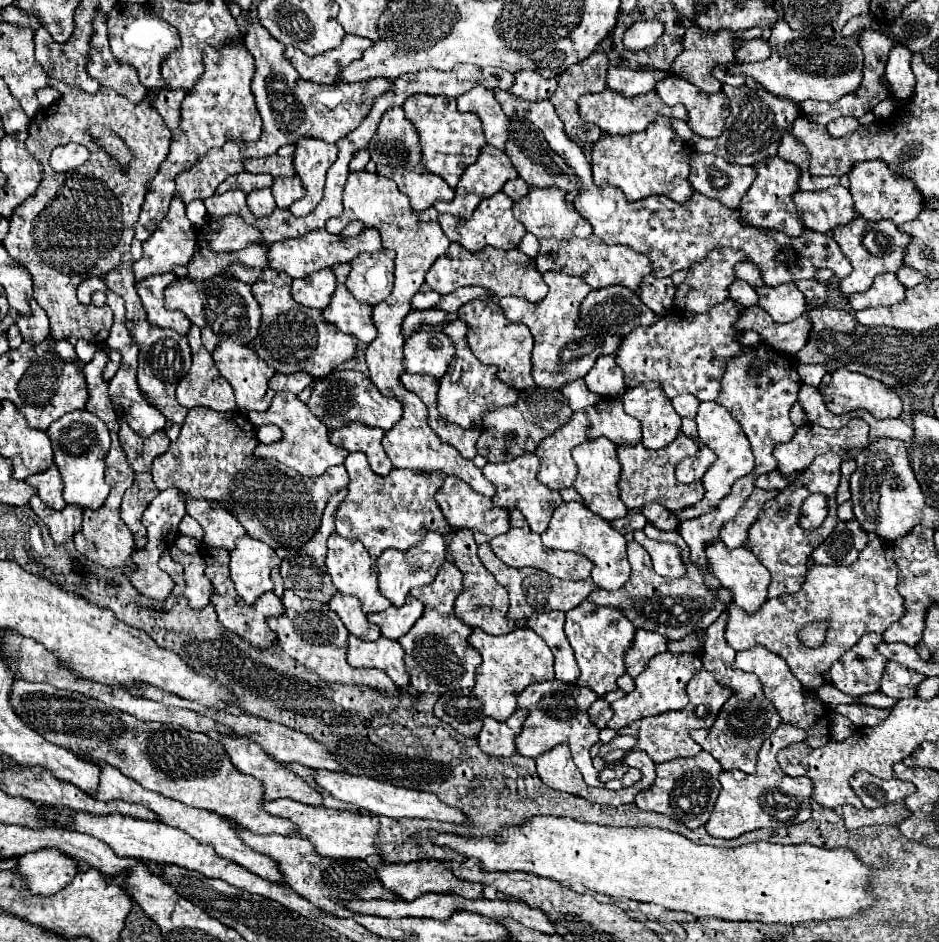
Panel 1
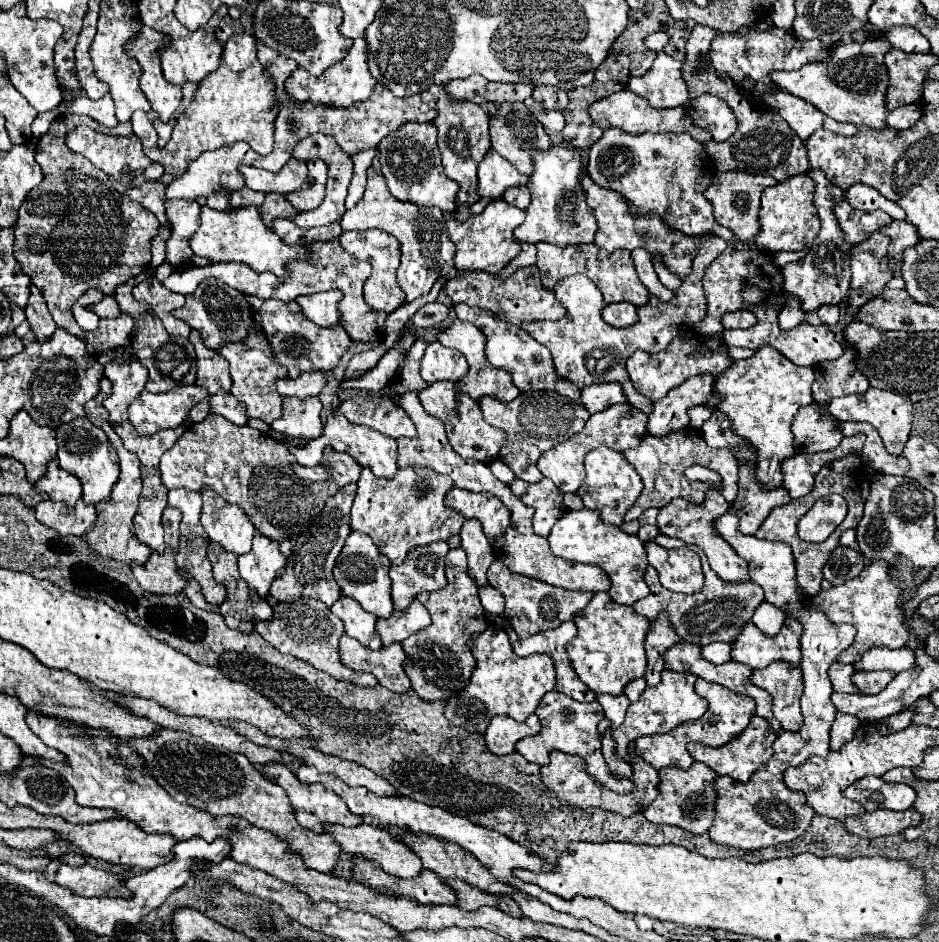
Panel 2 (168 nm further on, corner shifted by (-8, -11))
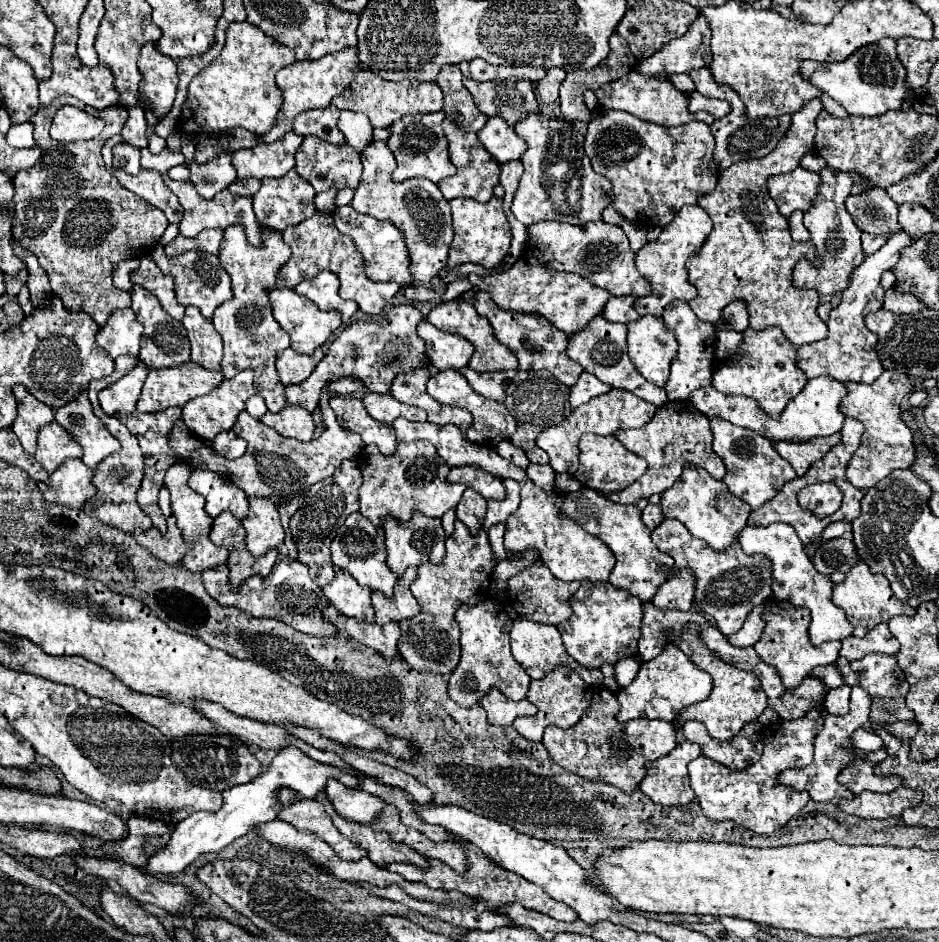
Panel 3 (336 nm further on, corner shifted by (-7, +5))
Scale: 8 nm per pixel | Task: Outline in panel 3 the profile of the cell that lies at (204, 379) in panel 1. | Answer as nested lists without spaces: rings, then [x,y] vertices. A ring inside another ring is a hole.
[[[188,306],[182,326],[188,330],[188,340],[192,344],[192,362],[200,364],[202,368],[218,370],[222,360],[222,344],[220,334],[216,328],[212,328],[212,322],[206,320],[198,308]]]

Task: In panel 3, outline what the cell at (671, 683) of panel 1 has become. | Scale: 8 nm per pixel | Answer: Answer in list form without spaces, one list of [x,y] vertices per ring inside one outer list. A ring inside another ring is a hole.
[[[674,644],[664,646],[662,654],[650,662],[642,662],[636,678],[630,686],[622,688],[616,696],[620,702],[620,710],[616,714],[618,722],[630,722],[636,718],[660,718],[674,722],[682,708],[702,702],[712,688],[712,678],[708,672],[690,662],[690,658]]]

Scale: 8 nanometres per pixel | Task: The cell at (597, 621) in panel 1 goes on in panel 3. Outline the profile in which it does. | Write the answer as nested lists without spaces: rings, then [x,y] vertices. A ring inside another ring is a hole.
[[[584,580],[574,592],[570,606],[572,616],[564,624],[558,624],[558,630],[568,654],[576,662],[586,668],[600,668],[604,662],[614,664],[622,658],[638,656],[642,602],[636,596],[614,588],[612,584],[590,584]]]

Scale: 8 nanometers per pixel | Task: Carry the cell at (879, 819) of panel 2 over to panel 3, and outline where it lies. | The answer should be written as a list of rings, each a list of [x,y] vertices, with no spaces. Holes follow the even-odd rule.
[[[900,786],[890,794],[876,794],[876,792],[862,792],[852,800],[840,800],[840,808],[846,814],[854,814],[860,818],[892,818],[900,816],[902,810],[920,804],[922,794]]]

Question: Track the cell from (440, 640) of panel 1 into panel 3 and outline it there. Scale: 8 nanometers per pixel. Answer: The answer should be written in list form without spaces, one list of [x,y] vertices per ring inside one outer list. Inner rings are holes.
[[[460,520],[454,522],[454,532],[446,540],[446,556],[440,564],[422,564],[418,578],[410,584],[414,598],[420,604],[420,612],[400,622],[400,644],[398,652],[416,672],[438,672],[450,674],[460,660],[460,632],[454,620],[454,612],[462,604],[476,606],[488,598],[492,570],[496,556],[492,552],[488,532],[482,528],[476,536],[470,534],[468,526]]]

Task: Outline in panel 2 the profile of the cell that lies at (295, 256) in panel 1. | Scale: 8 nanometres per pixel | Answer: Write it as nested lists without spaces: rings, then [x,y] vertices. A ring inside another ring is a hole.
[[[203,206],[201,226],[197,228],[189,244],[197,256],[209,258],[213,262],[243,262],[249,264],[255,272],[273,272],[275,276],[281,276],[281,280],[285,280],[285,272],[289,272],[289,260],[305,260],[305,256],[309,254],[305,246],[285,246],[273,230],[265,228],[261,214],[253,206],[241,208],[235,214]]]

